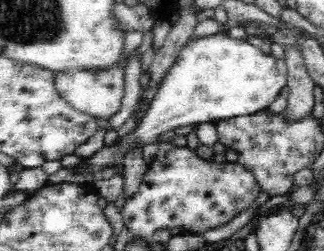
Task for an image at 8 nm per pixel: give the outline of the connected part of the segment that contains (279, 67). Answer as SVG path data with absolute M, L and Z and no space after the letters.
M220 32L191 39L164 74L156 94L153 94L144 116L137 120L134 129L118 136L110 145L103 145L94 155L83 158L80 165L68 168L68 171L99 177L102 170L121 165L134 147L158 143L160 136L169 130L246 116L266 109L286 84L284 60L271 54L265 55L246 39L233 39L228 33Z

